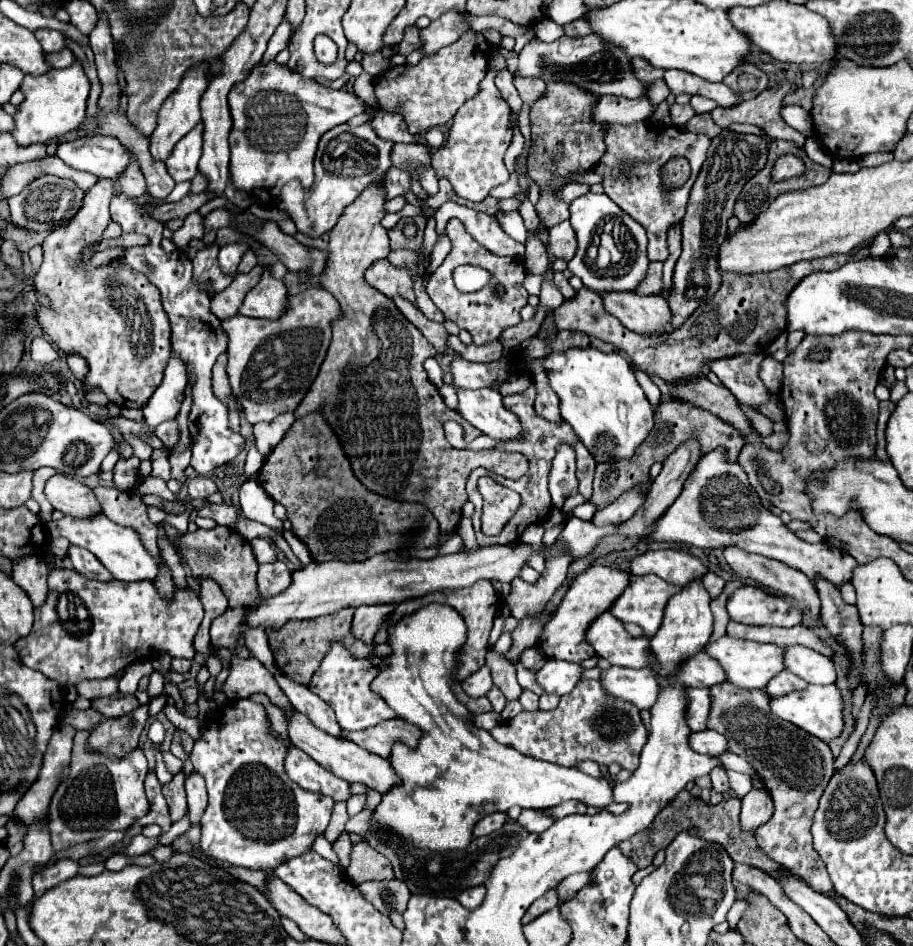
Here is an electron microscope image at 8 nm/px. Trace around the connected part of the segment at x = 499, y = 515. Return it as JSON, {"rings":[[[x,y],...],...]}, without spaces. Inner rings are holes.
{"rings":[[[484,477],[478,483],[478,491],[484,497],[484,515],[482,515],[482,531],[484,535],[498,535],[508,523],[508,519],[516,513],[520,505],[520,495],[492,477]]]}

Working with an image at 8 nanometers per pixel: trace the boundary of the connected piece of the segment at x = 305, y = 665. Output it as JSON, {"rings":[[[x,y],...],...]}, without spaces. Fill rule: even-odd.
{"rings":[[[354,609],[352,611],[338,611],[332,615],[322,615],[322,617],[316,617],[314,621],[288,621],[278,629],[268,627],[266,635],[268,635],[268,645],[274,653],[276,667],[286,677],[290,677],[294,683],[308,687],[312,681],[312,675],[320,667],[320,663],[322,663],[324,655],[328,653],[328,647],[332,647],[332,643],[342,643],[352,655],[356,655],[356,659],[368,657],[372,653],[372,645],[360,643],[350,633],[352,615],[354,615]]]}

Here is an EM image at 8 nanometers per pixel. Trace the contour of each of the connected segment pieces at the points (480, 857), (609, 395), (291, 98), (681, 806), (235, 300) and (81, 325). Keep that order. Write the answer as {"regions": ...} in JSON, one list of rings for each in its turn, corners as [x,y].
{"regions":[[[[370,789],[366,795],[368,795],[366,807],[356,817],[348,819],[346,831],[348,833],[360,833],[362,839],[372,843],[372,847],[376,851],[386,855],[390,859],[390,863],[392,863],[396,879],[400,879],[400,881],[404,879],[404,883],[408,885],[408,889],[414,895],[426,893],[426,895],[438,895],[438,897],[454,897],[454,895],[462,893],[468,887],[476,887],[476,885],[486,883],[492,867],[502,857],[512,855],[512,851],[518,847],[518,843],[530,835],[518,821],[510,821],[502,829],[498,829],[498,831],[494,831],[490,835],[476,837],[470,843],[470,847],[464,849],[464,851],[452,851],[452,853],[446,853],[446,855],[432,855],[430,851],[416,849],[416,847],[404,843],[398,835],[392,835],[388,829],[374,825],[372,823],[372,809],[380,803],[380,793]]],[[[594,347],[552,353],[546,359],[550,387],[560,397],[562,419],[576,431],[596,463],[632,459],[654,429],[654,409],[638,385],[622,353],[602,353]]],[[[276,61],[258,63],[242,83],[236,83],[228,95],[228,105],[234,121],[228,139],[232,147],[232,187],[244,193],[254,191],[259,199],[262,194],[270,197],[272,188],[280,191],[294,179],[298,179],[304,189],[310,189],[314,181],[312,163],[320,137],[366,111],[364,101],[358,97],[330,89]]],[[[680,791],[676,795],[676,799],[672,803],[668,803],[660,815],[652,821],[652,825],[640,833],[636,833],[636,837],[626,843],[628,849],[628,855],[630,853],[636,853],[638,851],[638,859],[634,859],[632,863],[636,867],[648,867],[654,859],[654,855],[660,851],[660,849],[666,849],[668,843],[674,839],[676,833],[688,829],[688,827],[694,827],[698,829],[698,835],[704,837],[704,839],[712,839],[712,841],[720,841],[720,845],[728,851],[728,855],[736,861],[736,863],[748,863],[752,867],[758,867],[770,875],[774,875],[776,871],[776,863],[772,859],[768,859],[758,847],[756,847],[756,839],[754,839],[754,831],[752,833],[744,833],[738,825],[738,813],[740,813],[740,801],[734,799],[734,797],[728,797],[724,801],[720,801],[718,805],[708,805],[702,797],[694,797],[690,795],[688,791]]],[[[260,265],[254,267],[250,273],[238,273],[234,281],[230,283],[230,287],[212,299],[212,313],[218,319],[228,319],[228,317],[238,315],[238,309],[246,291],[252,289],[260,281],[260,273],[262,273]]],[[[128,151],[130,163],[128,167],[112,179],[98,179],[96,185],[86,193],[82,209],[70,219],[68,223],[54,229],[42,243],[44,247],[44,261],[40,271],[34,277],[36,291],[50,299],[50,305],[36,303],[36,321],[42,327],[42,331],[58,345],[60,351],[66,355],[80,355],[86,359],[90,371],[84,379],[84,387],[96,387],[100,389],[108,401],[120,405],[120,407],[144,407],[152,393],[158,389],[164,377],[164,369],[170,359],[170,323],[162,309],[160,291],[148,281],[146,275],[132,275],[132,271],[116,271],[112,265],[102,265],[92,273],[82,273],[72,267],[72,261],[80,261],[80,253],[86,245],[100,241],[100,235],[104,227],[110,223],[108,205],[110,199],[118,193],[126,197],[142,197],[146,193],[146,179],[140,171],[138,159],[132,151]]]]}

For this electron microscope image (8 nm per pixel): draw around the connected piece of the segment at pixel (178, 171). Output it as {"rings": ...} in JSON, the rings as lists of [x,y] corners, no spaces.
{"rings":[[[198,123],[176,143],[172,155],[166,159],[166,169],[176,183],[192,181],[198,173],[198,159],[202,153],[202,131],[204,123]]]}

